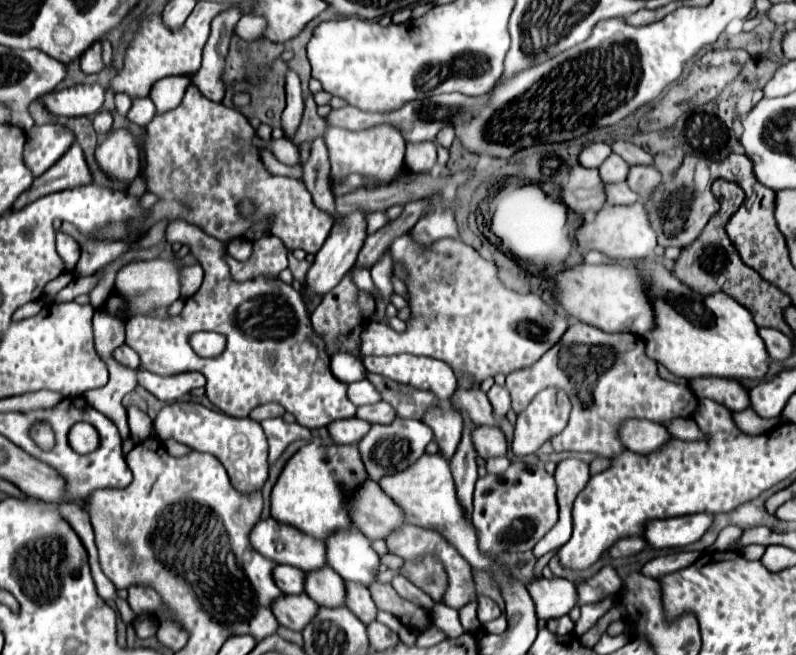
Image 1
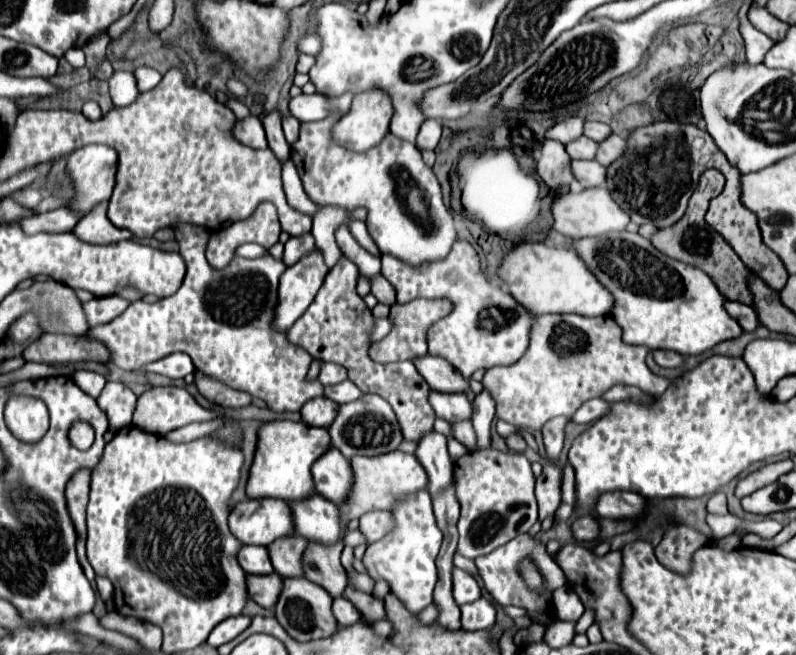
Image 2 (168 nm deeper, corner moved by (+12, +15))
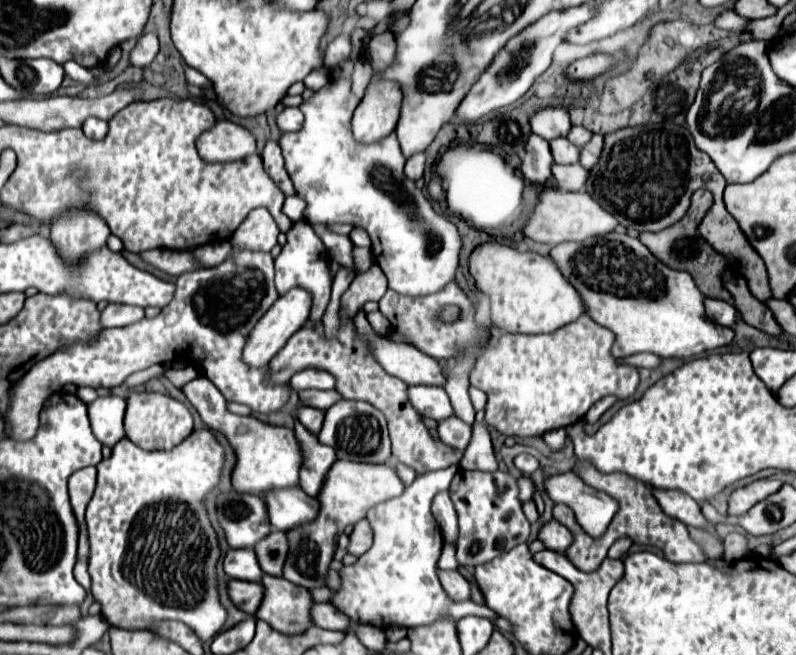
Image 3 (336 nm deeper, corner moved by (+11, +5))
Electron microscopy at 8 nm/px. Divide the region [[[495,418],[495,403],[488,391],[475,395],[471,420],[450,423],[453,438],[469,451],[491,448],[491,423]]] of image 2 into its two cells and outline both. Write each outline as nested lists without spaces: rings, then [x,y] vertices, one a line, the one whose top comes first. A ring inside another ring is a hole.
[[[488,391],[475,395],[472,410],[472,426],[476,433],[476,450],[491,448],[491,423],[495,418],[495,403]]]
[[[471,420],[455,421],[450,423],[453,438],[462,443],[469,451],[476,450],[476,433]]]

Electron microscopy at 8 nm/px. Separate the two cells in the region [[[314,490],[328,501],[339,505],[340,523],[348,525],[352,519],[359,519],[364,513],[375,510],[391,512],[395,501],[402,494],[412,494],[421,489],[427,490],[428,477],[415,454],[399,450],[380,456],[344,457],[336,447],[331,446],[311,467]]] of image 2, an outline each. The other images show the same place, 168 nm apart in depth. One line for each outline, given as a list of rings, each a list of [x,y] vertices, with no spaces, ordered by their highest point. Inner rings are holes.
[[[331,446],[311,467],[314,490],[335,505],[342,505],[352,487],[350,460]]]
[[[394,450],[380,456],[354,456],[349,460],[353,480],[351,491],[344,498],[344,503],[339,505],[342,527],[348,525],[352,519],[359,519],[359,516],[369,511],[385,510],[391,512],[395,501],[402,494],[412,494],[421,489],[427,490],[428,477],[422,465],[418,463],[415,454]]]

